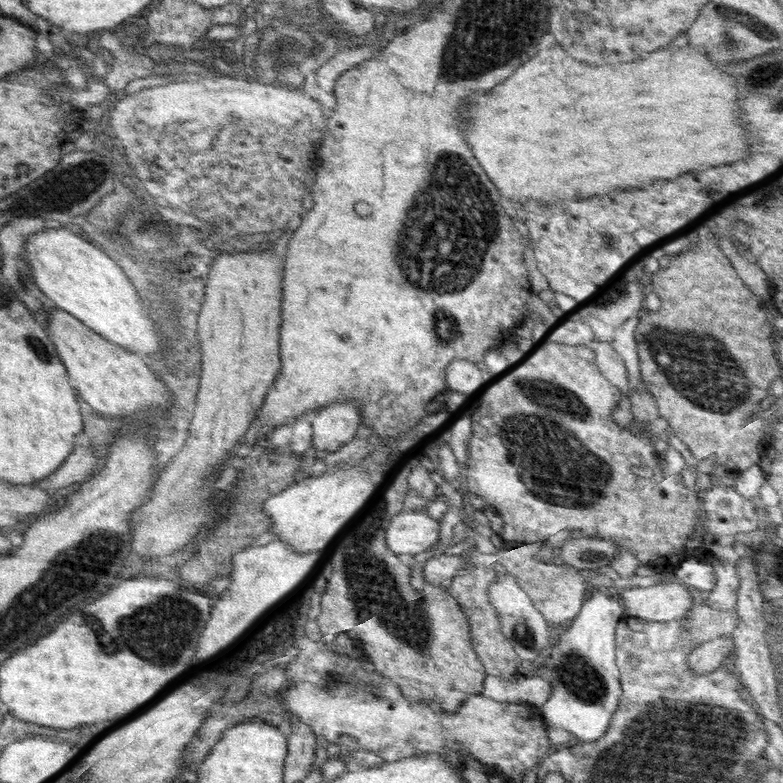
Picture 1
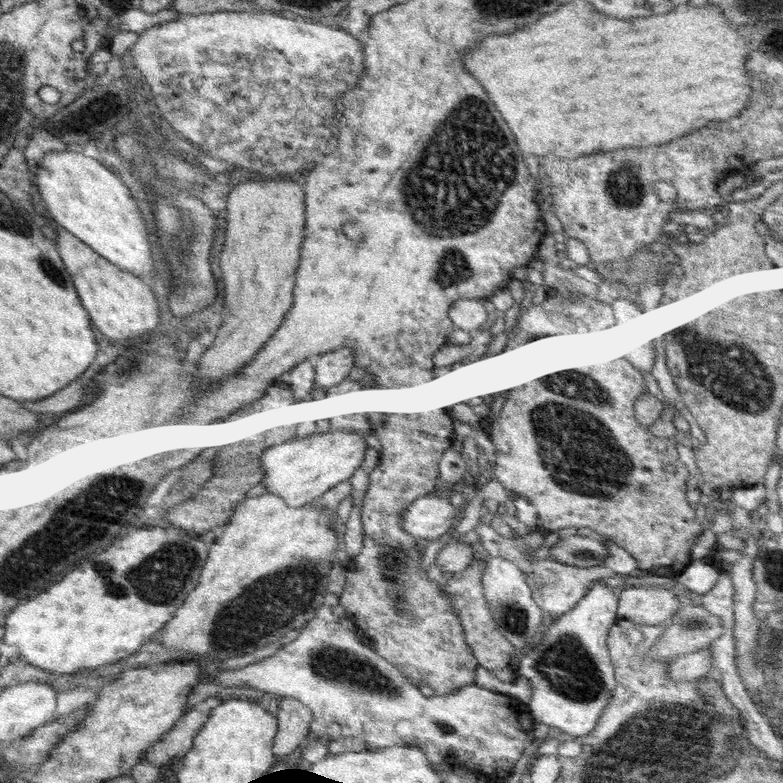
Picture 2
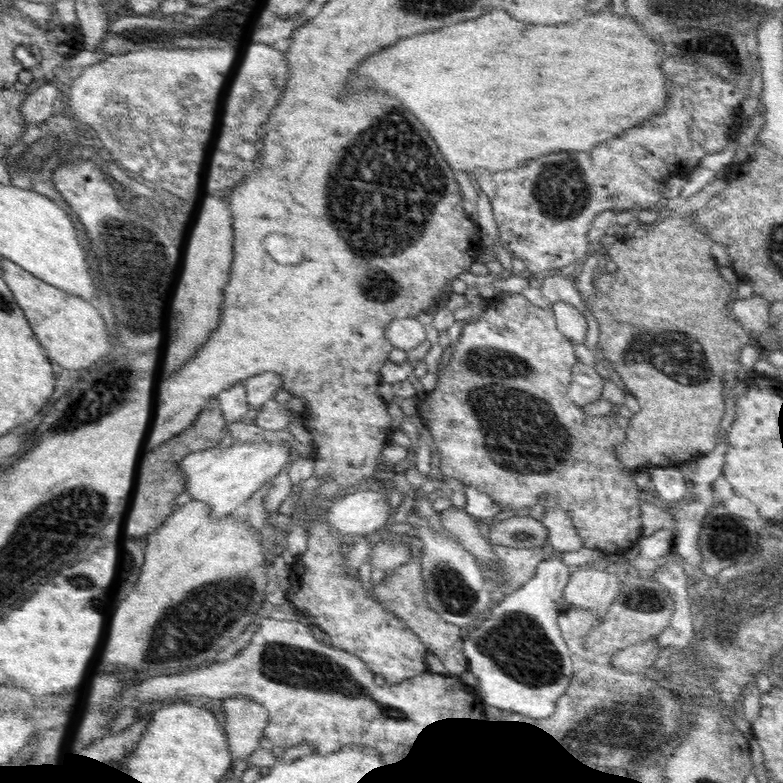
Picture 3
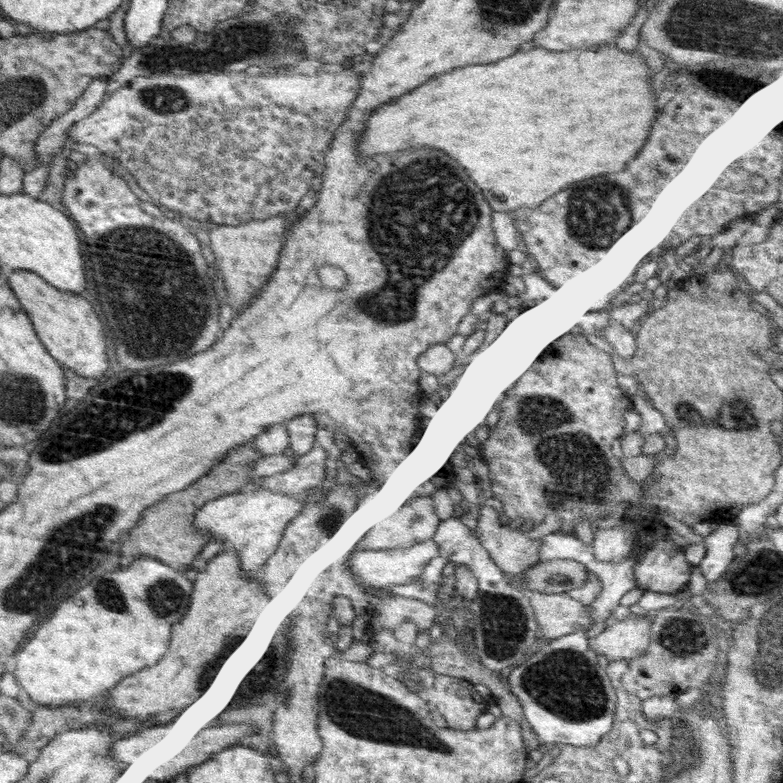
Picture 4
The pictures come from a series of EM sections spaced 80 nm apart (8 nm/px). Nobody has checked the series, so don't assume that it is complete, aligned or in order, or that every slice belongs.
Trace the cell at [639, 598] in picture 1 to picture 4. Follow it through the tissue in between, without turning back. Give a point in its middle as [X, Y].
[628, 639]

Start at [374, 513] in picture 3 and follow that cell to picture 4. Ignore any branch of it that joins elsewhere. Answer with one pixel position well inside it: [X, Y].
[372, 570]

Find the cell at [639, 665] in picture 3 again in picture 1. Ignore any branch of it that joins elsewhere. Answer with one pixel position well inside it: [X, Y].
[706, 659]

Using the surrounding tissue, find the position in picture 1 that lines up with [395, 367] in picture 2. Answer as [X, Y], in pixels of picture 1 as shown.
[392, 435]

